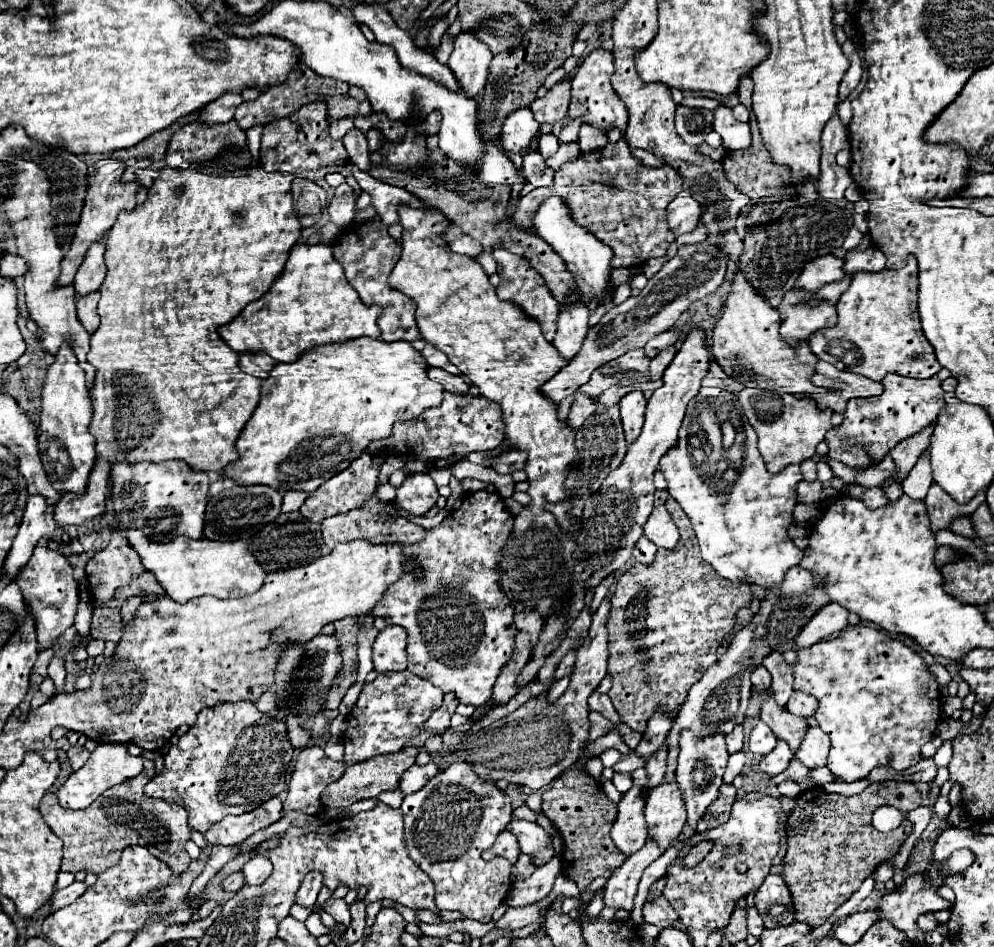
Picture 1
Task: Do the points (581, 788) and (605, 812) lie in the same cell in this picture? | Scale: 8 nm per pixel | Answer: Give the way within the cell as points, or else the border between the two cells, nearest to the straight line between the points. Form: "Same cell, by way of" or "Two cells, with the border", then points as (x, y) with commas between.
Same cell, by way of (598, 795)

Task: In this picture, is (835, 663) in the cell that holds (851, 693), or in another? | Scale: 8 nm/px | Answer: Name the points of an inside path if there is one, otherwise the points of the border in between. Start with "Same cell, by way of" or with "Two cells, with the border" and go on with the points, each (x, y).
Same cell, by way of (845, 678)

